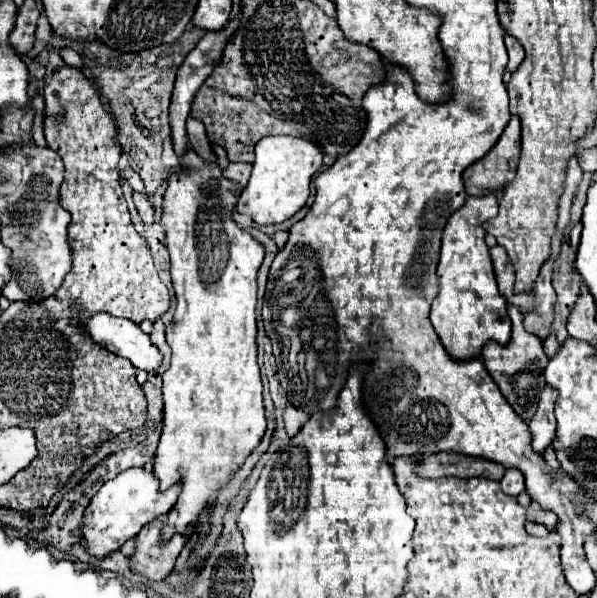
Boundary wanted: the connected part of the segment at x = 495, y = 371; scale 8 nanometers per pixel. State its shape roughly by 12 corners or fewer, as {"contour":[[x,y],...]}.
{"contour":[[509,306],[511,342],[489,342],[483,364],[529,422],[549,358],[523,314]]}

